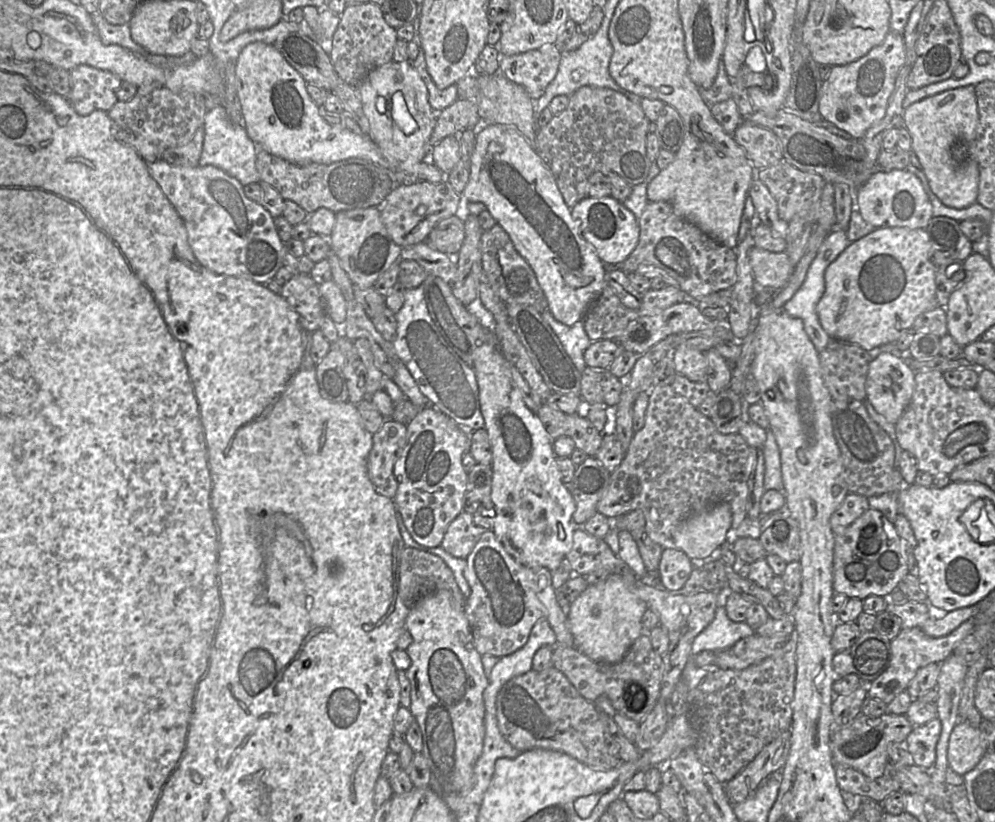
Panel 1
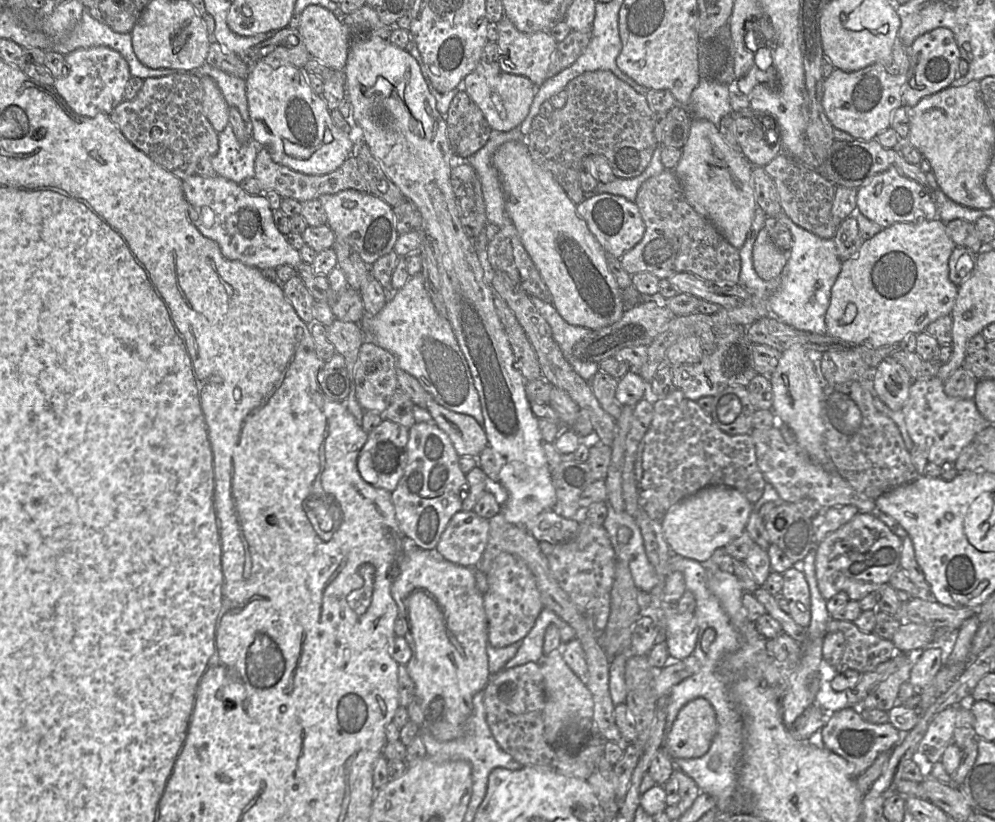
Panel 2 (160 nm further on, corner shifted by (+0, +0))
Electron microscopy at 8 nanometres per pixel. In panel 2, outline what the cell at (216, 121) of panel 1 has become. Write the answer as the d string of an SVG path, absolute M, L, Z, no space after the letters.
M228 124L218 133L219 148L210 158L216 174L237 184L255 175L254 165L260 145L254 139L240 142Z

